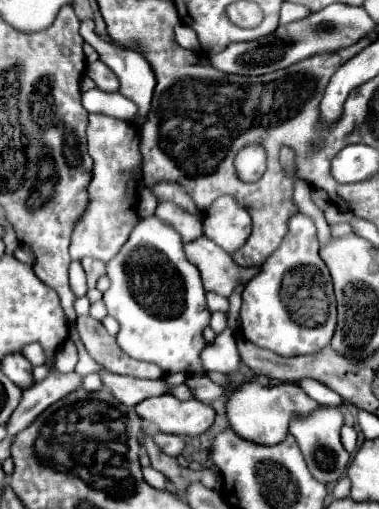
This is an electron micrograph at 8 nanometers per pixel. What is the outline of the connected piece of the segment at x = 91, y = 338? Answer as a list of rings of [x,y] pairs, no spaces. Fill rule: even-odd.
[[[77,316],[75,328],[81,336],[81,342],[85,344],[89,356],[99,362],[101,366],[105,366],[107,370],[113,370],[117,374],[129,374],[129,376],[137,376],[137,378],[163,378],[165,372],[151,364],[151,362],[139,362],[133,360],[131,356],[127,356],[115,342],[115,336],[111,336],[105,326],[97,320],[93,320],[91,316]]]

